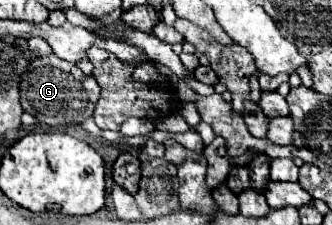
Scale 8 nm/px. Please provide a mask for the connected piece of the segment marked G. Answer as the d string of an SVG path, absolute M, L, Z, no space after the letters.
M46 55L32 59L20 87L22 107L26 113L34 115L46 125L76 125L92 117L92 111L100 99L100 87L94 77L84 75L76 65L58 59L56 55Z

